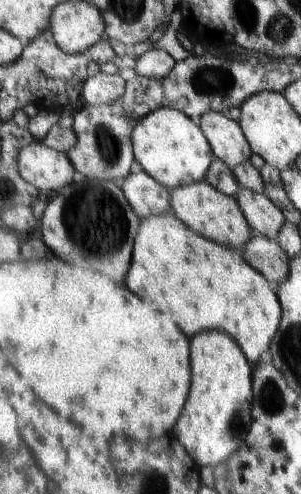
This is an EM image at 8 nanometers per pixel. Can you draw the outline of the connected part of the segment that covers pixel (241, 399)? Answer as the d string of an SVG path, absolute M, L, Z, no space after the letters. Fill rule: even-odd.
M207 330L191 340L191 387L181 417L175 426L178 442L196 461L198 467L215 466L239 449L248 436L253 405L254 366L249 363L237 342L225 332Z

